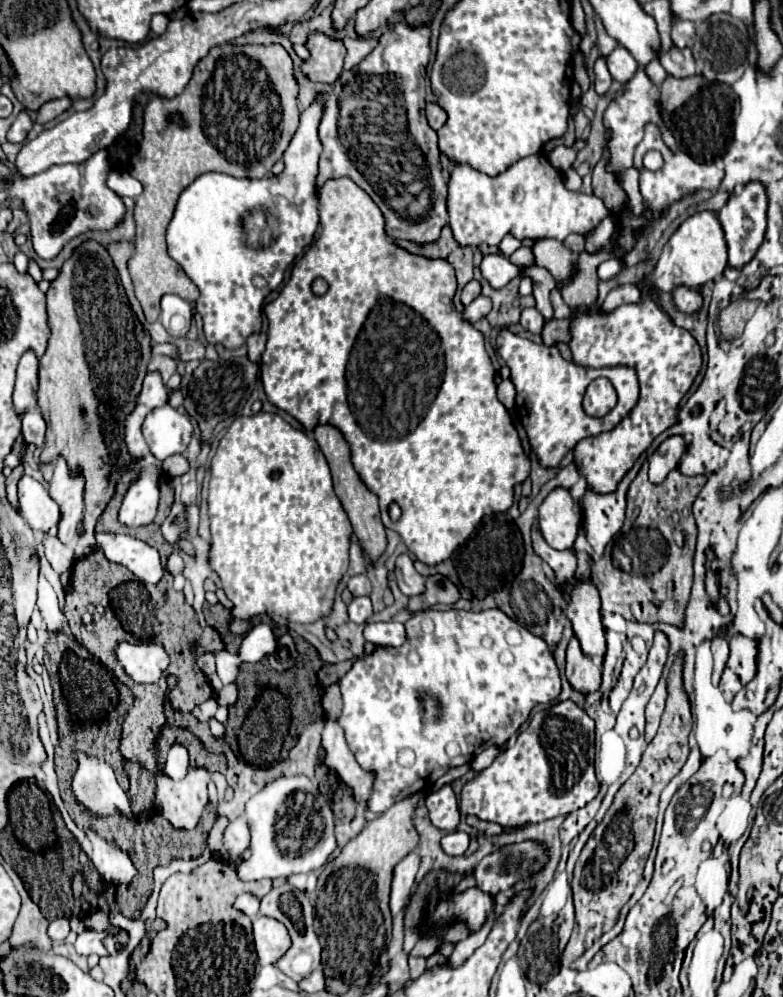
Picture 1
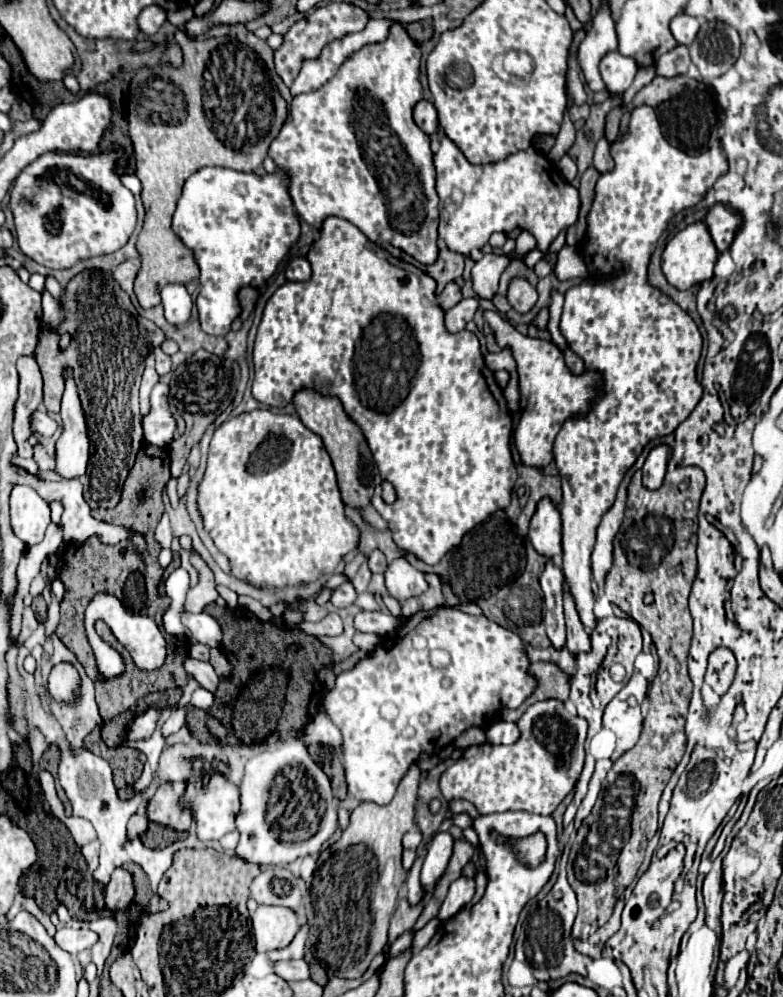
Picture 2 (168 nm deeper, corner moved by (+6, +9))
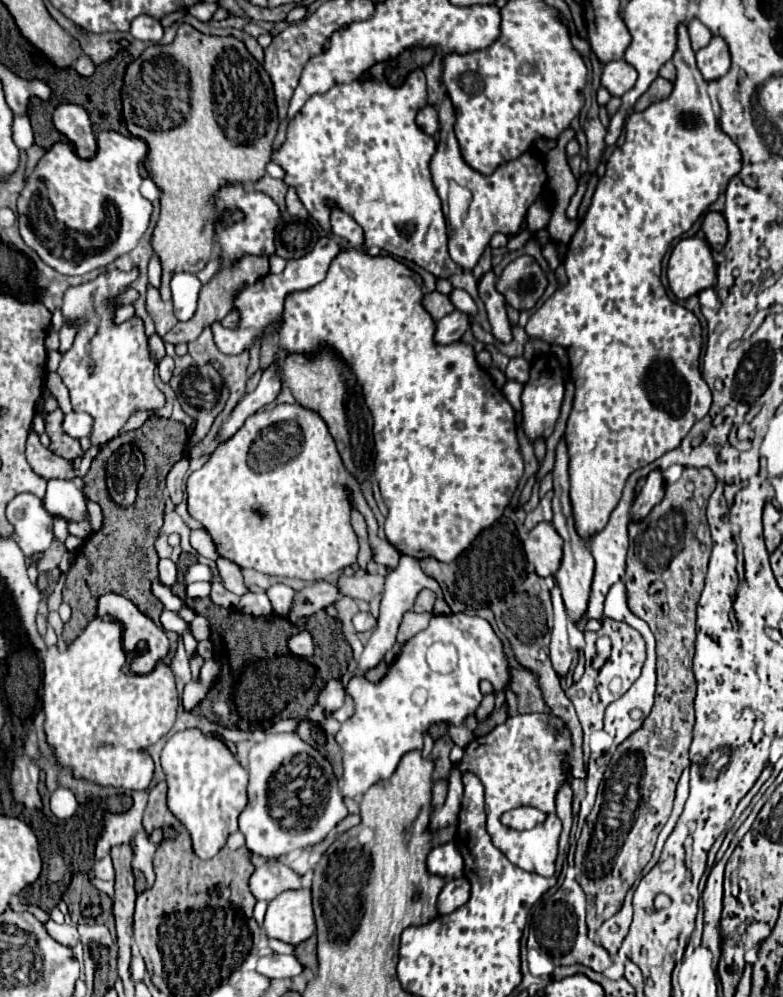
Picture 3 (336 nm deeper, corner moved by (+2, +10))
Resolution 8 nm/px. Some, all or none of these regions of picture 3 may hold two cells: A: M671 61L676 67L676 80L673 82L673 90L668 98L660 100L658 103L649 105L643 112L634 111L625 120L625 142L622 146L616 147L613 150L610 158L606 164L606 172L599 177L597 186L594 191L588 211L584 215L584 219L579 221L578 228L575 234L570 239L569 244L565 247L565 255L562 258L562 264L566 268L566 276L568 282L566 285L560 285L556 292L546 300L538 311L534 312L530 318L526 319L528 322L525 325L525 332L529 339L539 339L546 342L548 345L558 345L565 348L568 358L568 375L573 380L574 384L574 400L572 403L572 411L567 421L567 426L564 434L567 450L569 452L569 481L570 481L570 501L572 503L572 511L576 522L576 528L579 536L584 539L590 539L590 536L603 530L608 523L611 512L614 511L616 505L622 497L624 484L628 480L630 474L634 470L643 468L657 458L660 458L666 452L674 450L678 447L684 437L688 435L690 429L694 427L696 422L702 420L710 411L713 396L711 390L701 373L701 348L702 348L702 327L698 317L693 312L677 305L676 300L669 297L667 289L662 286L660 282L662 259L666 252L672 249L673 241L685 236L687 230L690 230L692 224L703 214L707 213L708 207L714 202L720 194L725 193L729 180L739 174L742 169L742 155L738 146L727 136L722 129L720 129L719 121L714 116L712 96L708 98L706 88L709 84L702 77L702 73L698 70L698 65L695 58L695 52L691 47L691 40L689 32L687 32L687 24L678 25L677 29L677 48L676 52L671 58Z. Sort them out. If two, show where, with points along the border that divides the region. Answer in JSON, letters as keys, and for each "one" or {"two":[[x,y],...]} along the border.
{"A":"one"}

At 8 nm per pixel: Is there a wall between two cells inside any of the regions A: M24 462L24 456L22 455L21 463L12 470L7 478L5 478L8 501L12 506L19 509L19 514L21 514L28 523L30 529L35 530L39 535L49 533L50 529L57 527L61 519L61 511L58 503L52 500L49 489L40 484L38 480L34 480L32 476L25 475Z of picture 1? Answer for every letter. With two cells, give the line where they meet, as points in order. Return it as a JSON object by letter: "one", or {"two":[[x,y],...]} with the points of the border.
{"A":{"two":[[25,475],[16,485],[17,506],[19,508]]}}

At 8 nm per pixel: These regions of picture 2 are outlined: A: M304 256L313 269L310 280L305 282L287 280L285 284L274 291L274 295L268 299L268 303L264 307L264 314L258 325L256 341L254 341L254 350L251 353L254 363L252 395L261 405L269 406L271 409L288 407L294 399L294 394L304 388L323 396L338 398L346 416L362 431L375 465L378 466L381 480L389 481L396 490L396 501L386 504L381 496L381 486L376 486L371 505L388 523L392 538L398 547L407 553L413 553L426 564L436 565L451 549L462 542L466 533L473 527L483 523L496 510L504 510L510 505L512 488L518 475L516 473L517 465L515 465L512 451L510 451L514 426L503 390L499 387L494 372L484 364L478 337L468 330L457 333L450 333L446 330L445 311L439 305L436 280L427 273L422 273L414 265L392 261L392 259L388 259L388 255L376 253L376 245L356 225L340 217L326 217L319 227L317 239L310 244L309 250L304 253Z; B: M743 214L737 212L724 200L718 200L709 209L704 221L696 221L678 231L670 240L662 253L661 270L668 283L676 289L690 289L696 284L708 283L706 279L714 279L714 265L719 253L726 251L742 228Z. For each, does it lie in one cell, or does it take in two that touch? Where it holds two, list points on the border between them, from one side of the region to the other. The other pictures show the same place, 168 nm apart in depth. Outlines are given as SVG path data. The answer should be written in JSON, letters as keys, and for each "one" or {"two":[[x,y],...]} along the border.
{"A":"one","B":{"two":[[704,221],[713,240],[713,245],[719,252]]}}

